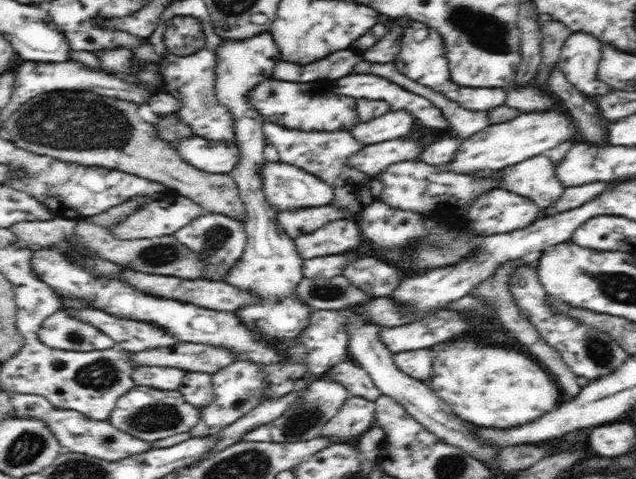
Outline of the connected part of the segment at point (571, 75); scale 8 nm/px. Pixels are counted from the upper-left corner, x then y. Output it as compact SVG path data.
M572 32L563 44L557 63L567 81L587 97L605 95L611 91L611 87L597 81L597 63L602 54L602 44L592 34Z

